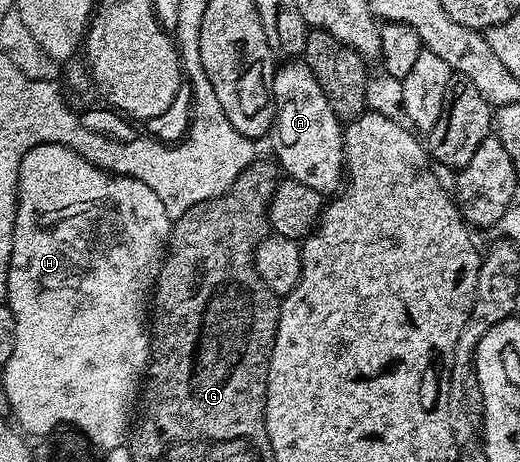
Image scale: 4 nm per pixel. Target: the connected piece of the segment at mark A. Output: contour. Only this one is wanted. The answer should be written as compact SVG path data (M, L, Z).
M286 60L274 72L274 124L270 127L268 143L274 149L281 173L287 179L294 179L300 184L314 188L323 196L334 196L339 193L344 182L344 163L346 153L342 147L343 123L334 114L328 104L328 96L324 96L324 88L312 76L312 68L308 68L305 60Z

